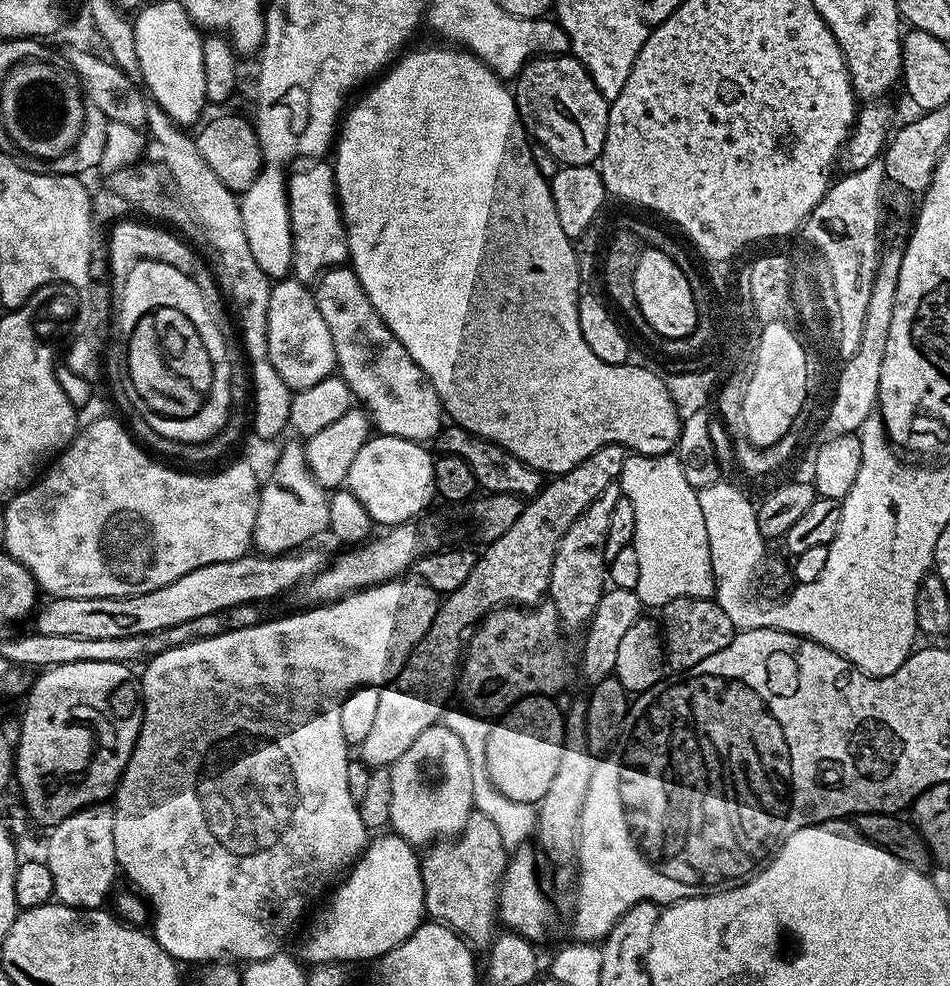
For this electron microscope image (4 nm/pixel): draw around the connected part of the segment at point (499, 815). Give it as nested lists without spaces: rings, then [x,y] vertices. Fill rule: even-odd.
[[[464,708],[458,710],[447,709],[442,717],[442,722],[448,729],[454,731],[465,747],[466,756],[470,760],[471,782],[473,783],[474,798],[472,799],[475,811],[478,811],[490,819],[498,829],[502,837],[504,847],[515,850],[525,845],[535,833],[536,813],[535,807],[528,803],[514,802],[506,798],[489,780],[486,770],[486,743],[489,737],[491,723],[477,713]]]

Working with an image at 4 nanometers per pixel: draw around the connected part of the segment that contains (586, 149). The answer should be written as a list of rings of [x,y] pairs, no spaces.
[[[571,54],[543,55],[525,64],[519,76],[515,77],[514,95],[518,114],[523,119],[527,131],[534,137],[535,143],[546,146],[546,150],[550,150],[550,154],[554,154],[554,158],[558,158],[561,165],[595,165],[599,161],[606,142],[610,104],[598,90],[598,86],[594,86],[590,74],[575,56]]]

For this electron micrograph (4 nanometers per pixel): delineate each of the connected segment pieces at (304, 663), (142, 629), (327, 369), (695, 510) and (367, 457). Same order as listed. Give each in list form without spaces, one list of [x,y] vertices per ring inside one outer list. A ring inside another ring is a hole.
[[[397,578],[354,592],[343,600],[333,600],[331,604],[309,607],[309,612],[296,612],[281,620],[268,618],[249,628],[176,645],[143,665],[144,676],[142,672],[138,680],[142,697],[140,733],[114,793],[114,854],[119,871],[128,875],[129,882],[133,884],[129,885],[143,897],[150,909],[150,928],[156,940],[173,960],[251,962],[270,958],[285,947],[288,935],[295,930],[296,923],[303,918],[312,900],[318,899],[324,891],[327,893],[341,873],[356,863],[370,839],[370,832],[364,827],[358,802],[350,794],[348,785],[350,745],[346,738],[342,738],[342,702],[356,688],[383,686],[391,682],[404,669],[404,663],[416,649],[417,642],[426,630],[430,630],[437,607],[438,594],[430,590],[424,581]]]
[[[305,546],[294,552],[284,552],[281,556],[249,554],[242,558],[234,558],[230,562],[210,562],[210,566],[198,566],[198,570],[190,570],[190,574],[182,574],[178,582],[170,582],[170,586],[162,586],[162,590],[150,590],[150,594],[134,594],[122,598],[48,598],[35,609],[34,632],[38,635],[54,634],[57,637],[82,639],[114,639],[130,638],[132,635],[150,635],[152,632],[166,630],[168,627],[181,626],[206,614],[229,612],[232,607],[243,604],[263,605],[263,600],[272,600],[291,588],[299,589],[301,585],[312,579],[324,569],[326,557],[316,546]]]
[[[280,278],[272,285],[268,311],[268,357],[282,382],[293,390],[314,386],[314,382],[322,382],[337,371],[334,342],[322,314],[318,314],[316,297],[309,285],[295,278]]]
[[[629,455],[618,483],[623,499],[630,501],[634,506],[634,538],[631,547],[635,548],[638,554],[638,586],[635,591],[641,605],[645,609],[660,610],[676,598],[693,596],[709,599],[716,591],[716,583],[710,566],[710,546],[706,538],[706,522],[702,518],[700,494],[686,482],[686,475],[682,472],[678,456]]]
[[[376,434],[364,443],[362,450],[358,450],[354,463],[350,465],[346,488],[354,494],[354,498],[358,498],[358,502],[362,502],[362,506],[366,506],[366,514],[370,514],[373,525],[395,526],[415,521],[415,516],[426,511],[432,500],[437,499],[434,486],[434,456],[424,448],[427,447],[423,443],[414,440]]]

